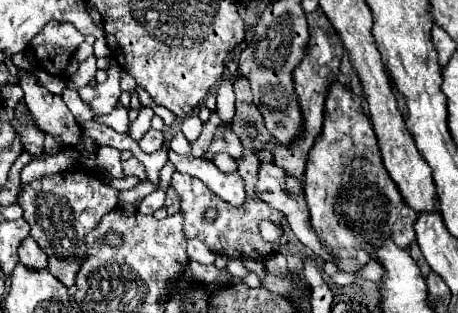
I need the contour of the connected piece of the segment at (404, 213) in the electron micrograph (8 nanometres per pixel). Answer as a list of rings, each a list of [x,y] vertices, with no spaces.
[[[338,81],[332,83],[328,91],[324,107],[324,127],[308,157],[308,167],[304,173],[304,199],[310,211],[312,227],[322,245],[328,247],[328,253],[336,257],[336,267],[340,271],[356,273],[360,267],[364,267],[370,259],[374,259],[374,251],[376,247],[380,247],[382,239],[394,239],[396,245],[402,249],[408,249],[410,243],[416,239],[414,223],[418,215],[410,207],[404,207],[396,183],[392,183],[388,171],[382,165],[376,135],[368,117],[362,113],[360,103],[352,101],[352,93]]]

